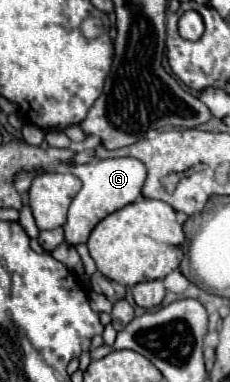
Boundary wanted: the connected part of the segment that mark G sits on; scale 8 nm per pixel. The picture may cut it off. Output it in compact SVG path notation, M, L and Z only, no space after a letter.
M120 157L120 159L102 159L86 165L70 167L70 171L82 181L82 189L72 199L72 205L68 209L68 221L64 225L64 239L66 245L76 247L80 243L86 243L92 229L110 213L134 203L140 197L146 169L144 165L134 157Z

